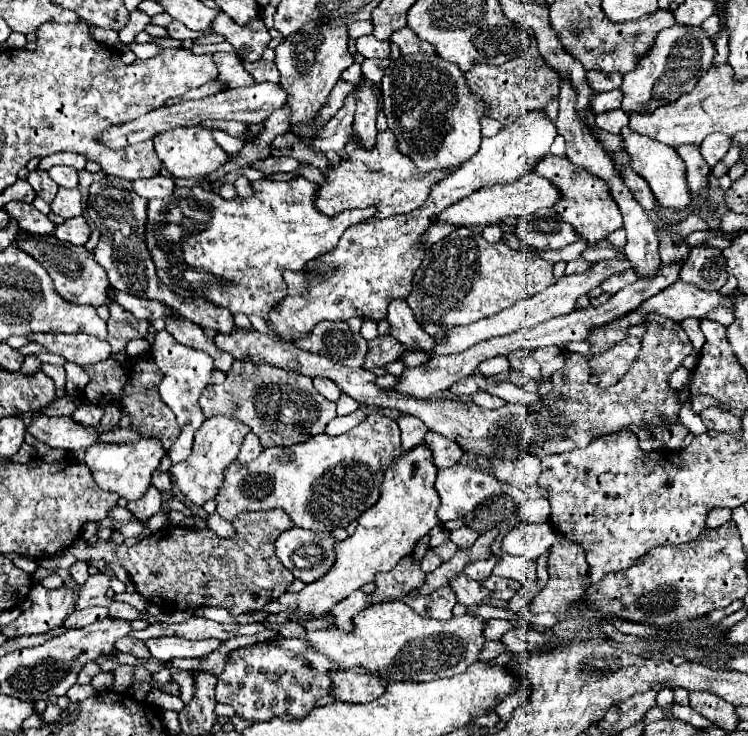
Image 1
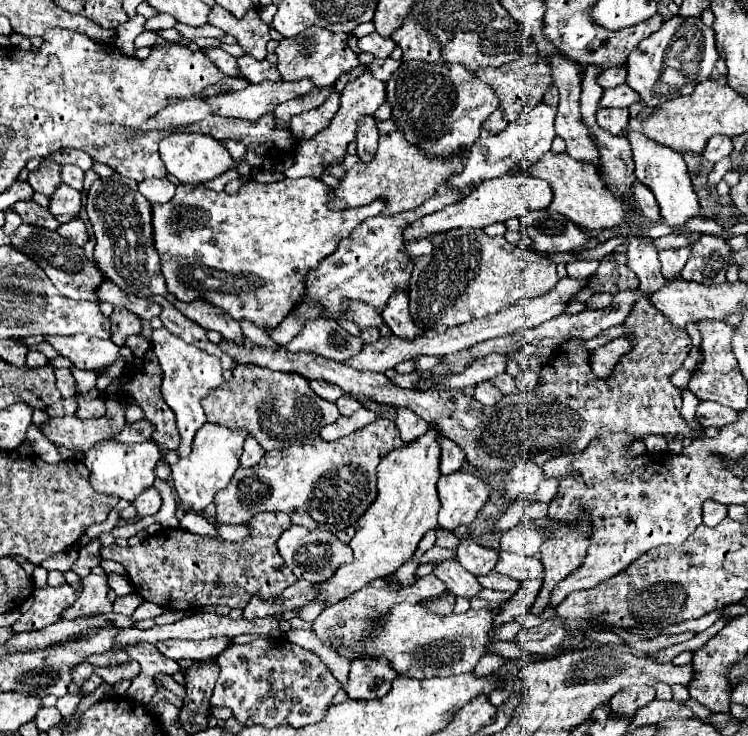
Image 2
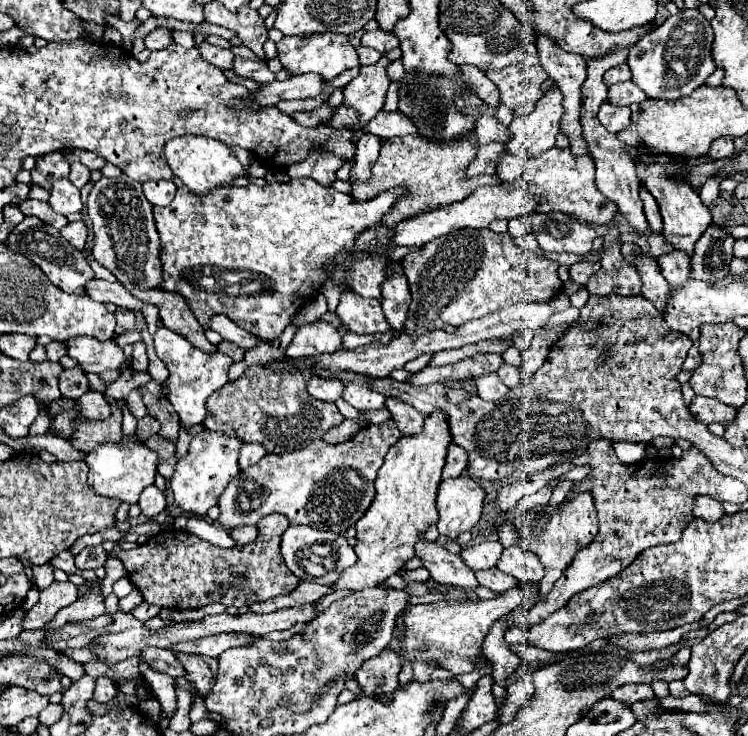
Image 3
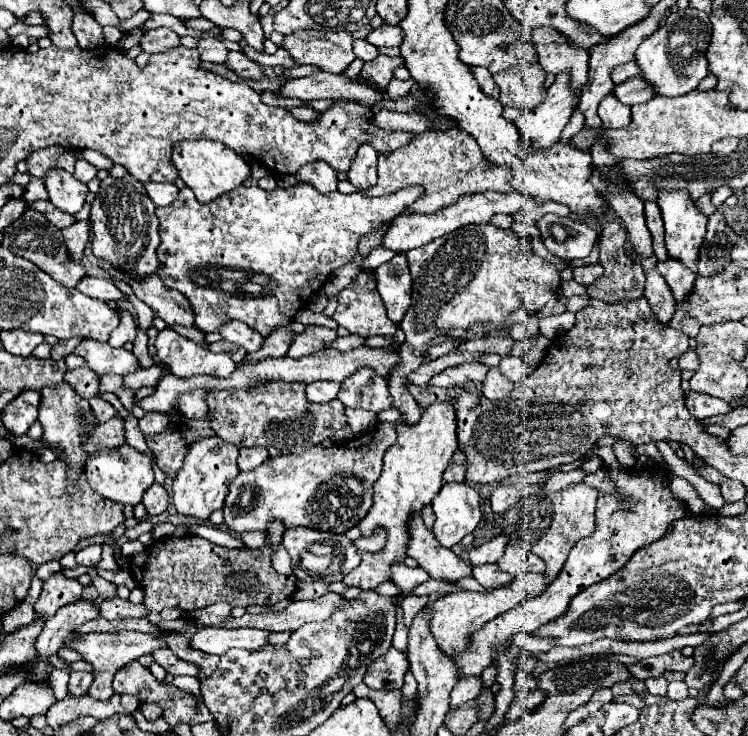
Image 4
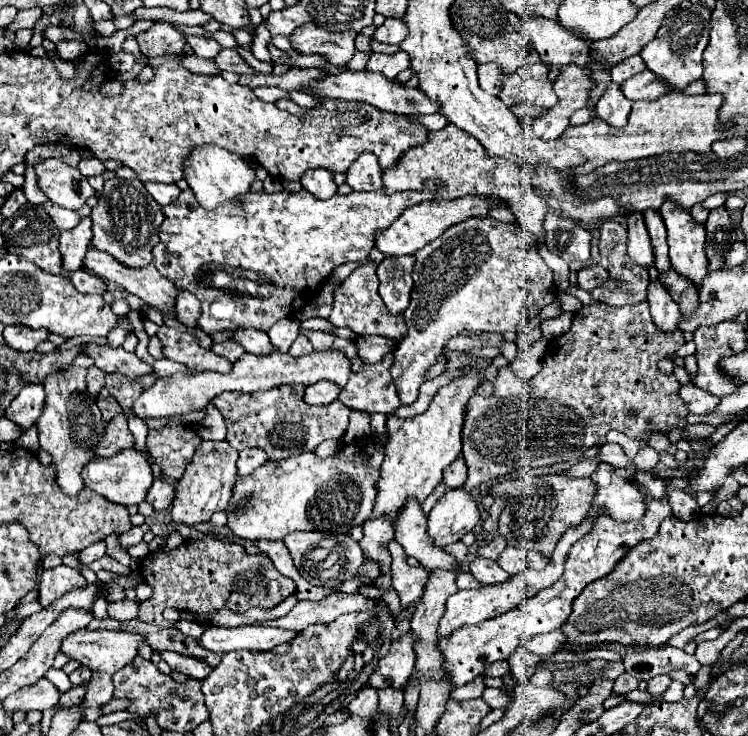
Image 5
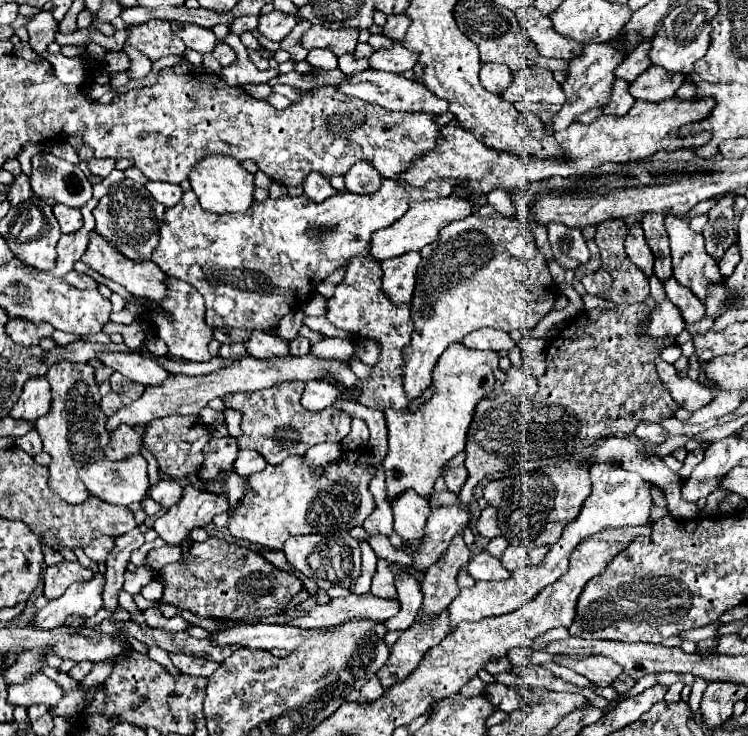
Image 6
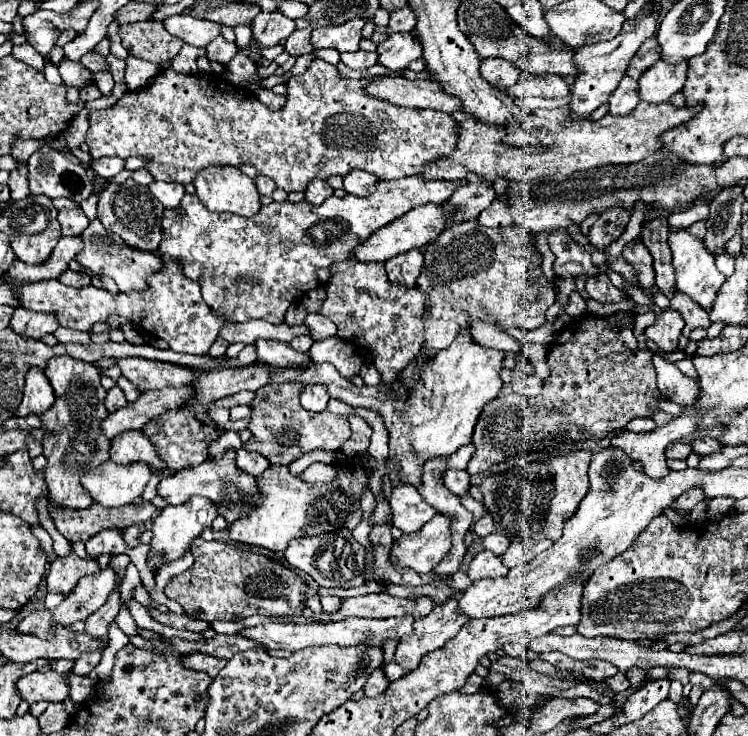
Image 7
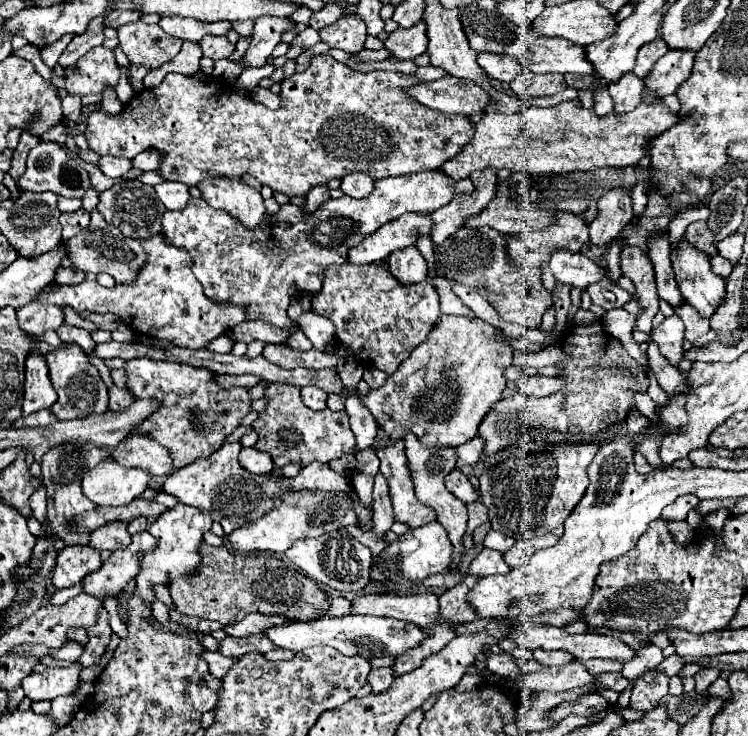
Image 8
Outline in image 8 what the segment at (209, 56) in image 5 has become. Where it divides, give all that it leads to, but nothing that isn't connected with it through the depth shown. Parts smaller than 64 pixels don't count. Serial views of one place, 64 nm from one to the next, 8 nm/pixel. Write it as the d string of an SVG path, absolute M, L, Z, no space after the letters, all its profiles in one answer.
M172 16L172 18L162 18L160 28L170 34L176 36L180 40L190 40L190 42L200 42L204 36L208 34L226 34L232 24L226 20L220 22L200 22L200 20L192 20L192 18L180 18L180 16Z

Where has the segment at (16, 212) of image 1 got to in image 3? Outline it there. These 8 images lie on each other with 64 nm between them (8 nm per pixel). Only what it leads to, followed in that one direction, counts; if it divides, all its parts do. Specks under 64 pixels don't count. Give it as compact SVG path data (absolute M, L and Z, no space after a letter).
M28 198L28 200L20 202L18 208L20 208L20 212L22 212L24 216L36 216L36 218L40 218L42 222L46 222L46 224L58 228L58 230L68 224L68 220L66 220L64 216L56 214L56 212L48 206L48 202L38 202L38 200L30 200L30 198Z

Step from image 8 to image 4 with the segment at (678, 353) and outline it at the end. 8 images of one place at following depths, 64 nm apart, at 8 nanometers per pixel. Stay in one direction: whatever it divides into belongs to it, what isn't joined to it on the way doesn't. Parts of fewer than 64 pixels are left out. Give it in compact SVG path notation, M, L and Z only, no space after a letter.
M644 270L646 274L646 286L644 286L644 298L650 302L654 314L660 318L660 322L668 324L668 318L672 318L674 310L674 296L670 292L670 286L666 280L658 274L658 270Z

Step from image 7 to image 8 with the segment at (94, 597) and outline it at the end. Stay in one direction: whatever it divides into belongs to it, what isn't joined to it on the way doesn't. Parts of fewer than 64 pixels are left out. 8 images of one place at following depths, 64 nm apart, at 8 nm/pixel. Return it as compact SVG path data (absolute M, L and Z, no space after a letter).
M144 530L134 534L132 544L124 550L116 550L116 554L103 550L100 553L101 561L106 562L98 572L88 574L82 580L82 592L92 594L100 602L110 596L118 596L118 592L128 584L128 580L140 572L140 552L154 550L154 546L156 538L152 538L152 534Z

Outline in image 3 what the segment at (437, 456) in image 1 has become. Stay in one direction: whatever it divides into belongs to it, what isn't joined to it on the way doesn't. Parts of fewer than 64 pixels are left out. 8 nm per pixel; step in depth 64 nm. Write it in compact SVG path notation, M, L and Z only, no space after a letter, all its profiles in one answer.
M456 444L448 446L448 454L446 454L446 464L442 470L442 478L456 478L462 474L464 466L466 466L468 458L464 456L464 450Z

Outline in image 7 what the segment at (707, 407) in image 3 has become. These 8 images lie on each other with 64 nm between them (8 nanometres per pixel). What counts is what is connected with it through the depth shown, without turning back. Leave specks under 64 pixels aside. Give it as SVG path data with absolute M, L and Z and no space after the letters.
M654 354L654 368L658 374L658 386L660 392L666 394L668 398L672 398L672 402L680 404L680 406L694 406L700 394L700 386L684 376L676 364L666 362L662 356Z

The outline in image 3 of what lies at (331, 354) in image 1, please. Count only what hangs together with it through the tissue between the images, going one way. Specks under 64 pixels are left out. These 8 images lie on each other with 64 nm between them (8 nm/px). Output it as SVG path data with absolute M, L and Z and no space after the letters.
M316 320L312 324L302 326L290 346L286 348L288 358L306 358L306 356L318 356L318 354L330 354L330 352L340 352L344 350L342 346L342 336L336 328L336 334L332 326L328 326L322 320Z

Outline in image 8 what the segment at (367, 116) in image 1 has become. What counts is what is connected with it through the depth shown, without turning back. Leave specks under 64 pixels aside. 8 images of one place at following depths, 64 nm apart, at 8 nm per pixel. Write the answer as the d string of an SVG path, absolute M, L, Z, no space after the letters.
M352 172L342 178L342 192L352 198L364 198L374 190L374 180L368 174L362 172Z

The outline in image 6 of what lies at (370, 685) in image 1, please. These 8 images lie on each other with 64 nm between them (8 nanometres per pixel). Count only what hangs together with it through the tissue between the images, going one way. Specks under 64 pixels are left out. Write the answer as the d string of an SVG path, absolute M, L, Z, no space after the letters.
M448 612L440 614L432 622L424 622L424 626L412 624L398 642L392 646L390 656L386 664L376 672L380 684L384 688L390 688L396 682L402 682L410 672L416 670L420 660L424 658L424 652L430 650L430 646L436 646L452 628L448 626Z

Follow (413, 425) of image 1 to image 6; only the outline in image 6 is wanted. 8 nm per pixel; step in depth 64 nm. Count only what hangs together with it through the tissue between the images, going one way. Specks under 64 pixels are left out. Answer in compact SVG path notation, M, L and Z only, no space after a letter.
M478 212L470 214L464 220L444 226L444 230L440 230L440 238L434 244L424 246L424 250L420 250L420 256L422 260L416 270L416 288L410 308L414 332L410 344L402 350L402 380L408 400L418 398L432 384L432 368L452 342L462 340L466 334L478 328L496 328L504 332L530 330L550 312L556 298L552 276L548 272L544 256L536 248L534 234L516 218L484 218Z

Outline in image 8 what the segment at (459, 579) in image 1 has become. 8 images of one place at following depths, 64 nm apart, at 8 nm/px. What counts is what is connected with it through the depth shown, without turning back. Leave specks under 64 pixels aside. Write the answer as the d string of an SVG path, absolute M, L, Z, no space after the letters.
M400 442L400 446L388 444L384 448L378 448L376 454L380 458L380 472L388 478L396 522L408 524L414 530L436 520L436 512L424 506L414 494L414 486L406 466L404 442Z

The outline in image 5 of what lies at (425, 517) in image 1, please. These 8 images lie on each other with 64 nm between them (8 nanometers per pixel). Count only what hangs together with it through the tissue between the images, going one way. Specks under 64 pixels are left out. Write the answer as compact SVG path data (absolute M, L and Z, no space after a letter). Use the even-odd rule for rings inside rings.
M468 374L464 378L452 380L446 388L440 388L434 400L430 402L426 414L414 418L388 418L390 442L386 444L386 458L382 462L382 474L376 484L378 496L374 510L368 520L388 516L390 522L396 522L400 508L408 498L424 502L434 488L442 482L442 472L460 456L460 426L464 424L464 402L476 394L478 384L482 382L480 374ZM364 558L364 564L356 572L356 576L360 576L366 586L372 586L380 574L382 574L380 564L374 562L374 560L370 560L370 558Z

